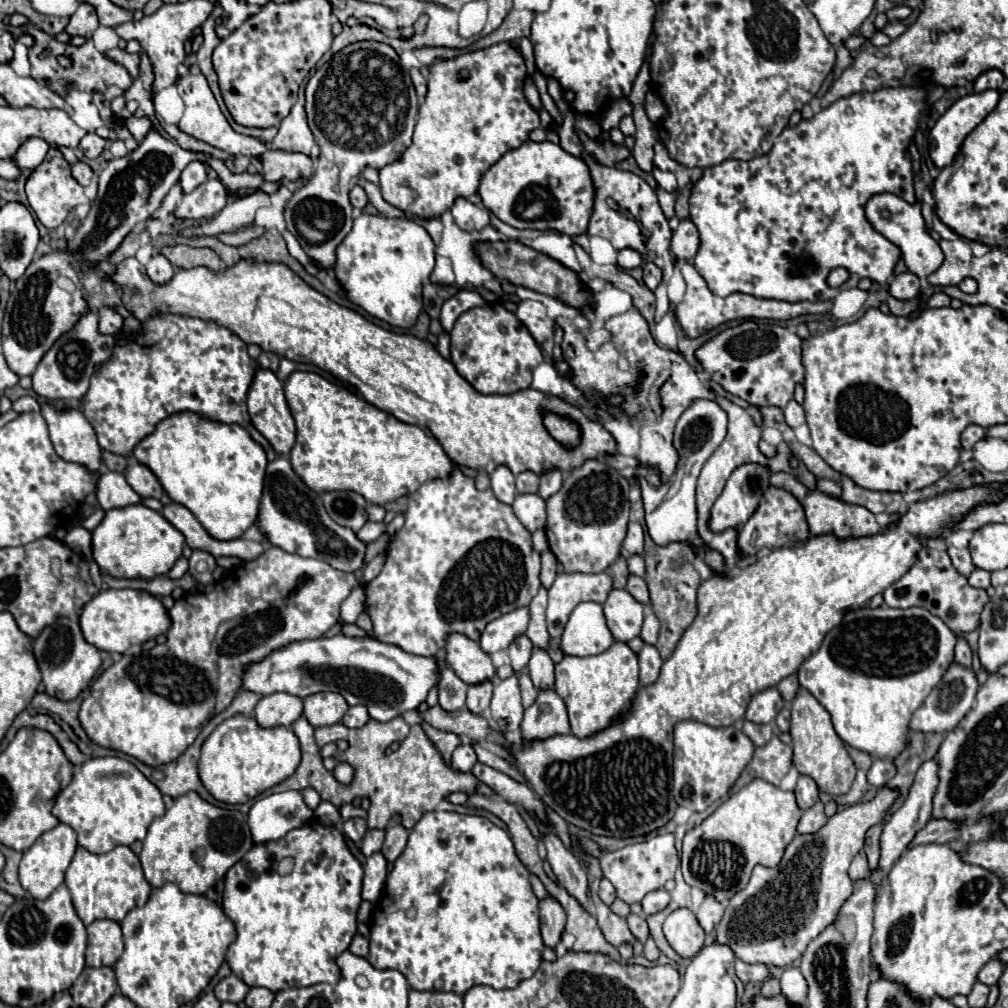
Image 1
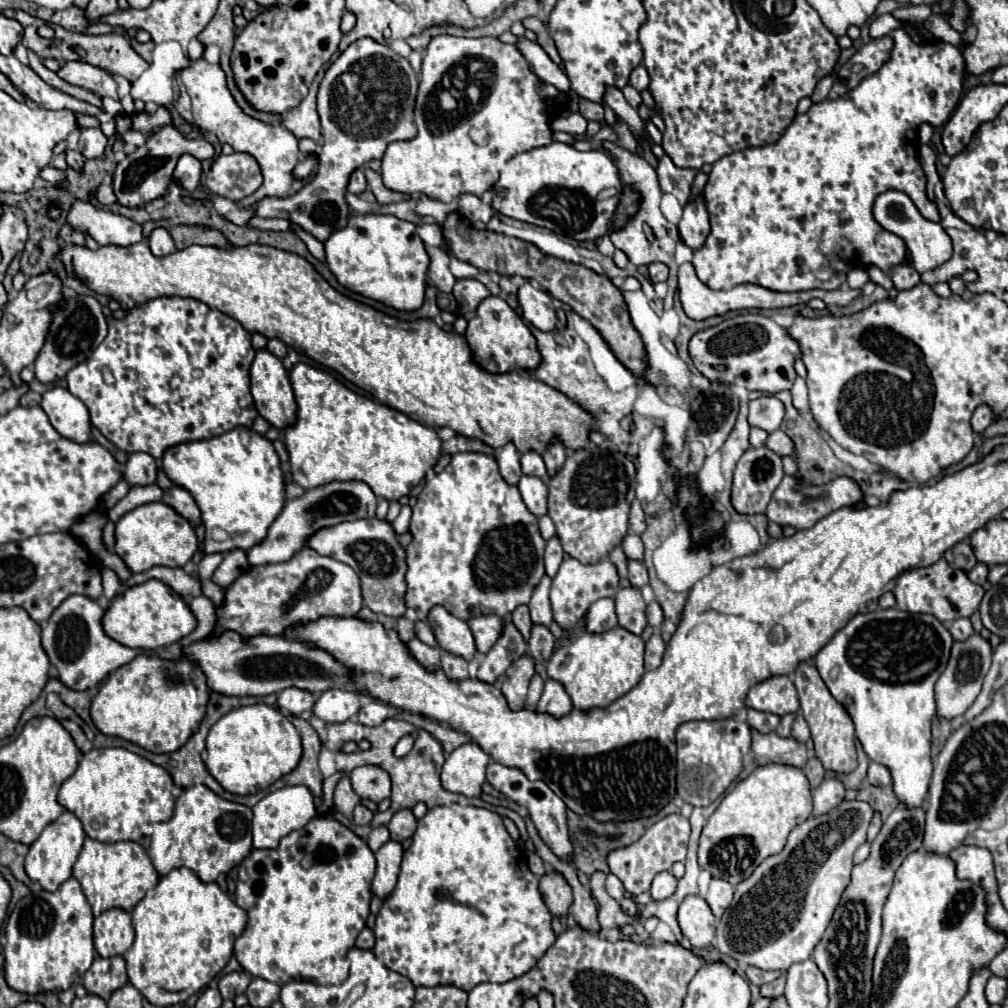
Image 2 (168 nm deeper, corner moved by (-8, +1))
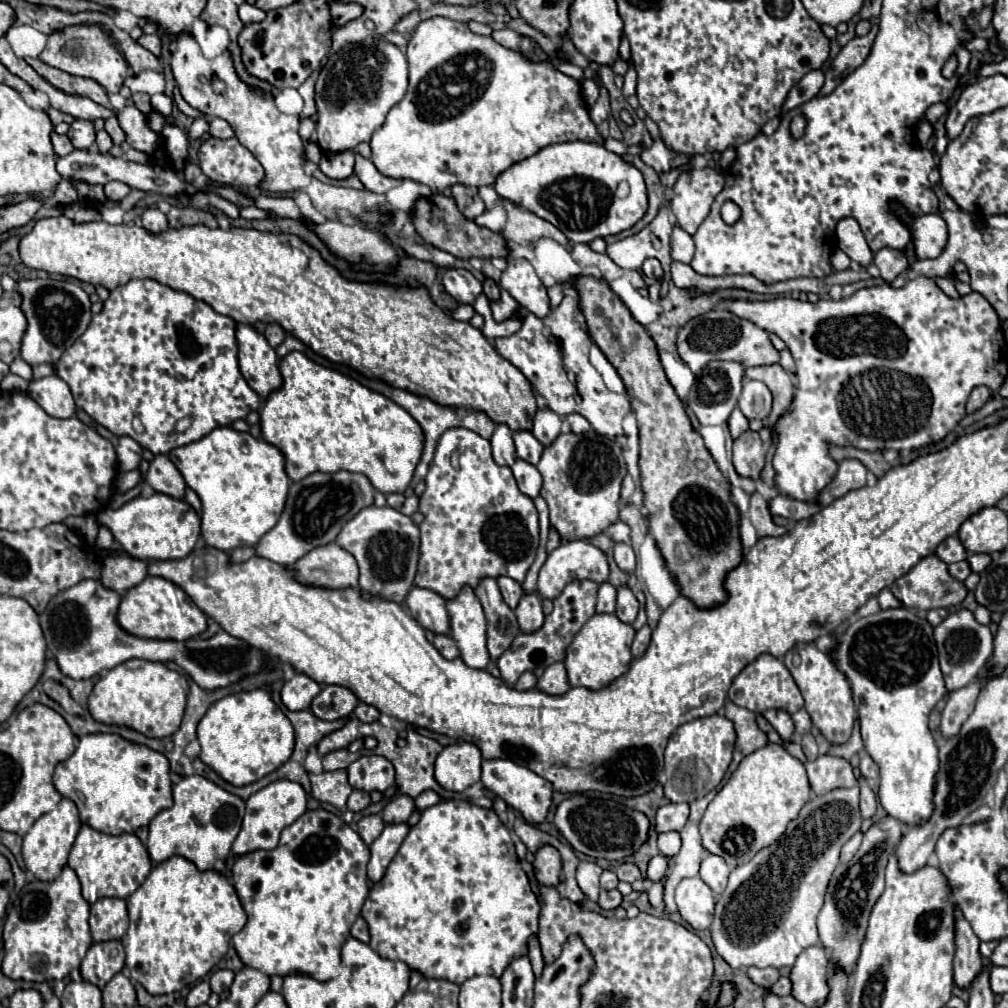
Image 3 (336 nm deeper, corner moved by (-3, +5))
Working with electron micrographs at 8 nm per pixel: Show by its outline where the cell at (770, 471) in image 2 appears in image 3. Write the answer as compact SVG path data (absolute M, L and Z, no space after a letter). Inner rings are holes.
M745 431L733 441L733 465L735 471L743 477L759 481L761 469L765 463L765 447L755 431Z

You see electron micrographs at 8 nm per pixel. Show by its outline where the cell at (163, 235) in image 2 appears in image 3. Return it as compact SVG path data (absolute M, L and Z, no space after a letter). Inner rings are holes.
M155 207L145 209L145 213L141 215L141 225L143 225L147 231L151 231L151 233L159 233L159 231L165 231L165 229L169 227L165 213L161 213L161 211L155 209Z

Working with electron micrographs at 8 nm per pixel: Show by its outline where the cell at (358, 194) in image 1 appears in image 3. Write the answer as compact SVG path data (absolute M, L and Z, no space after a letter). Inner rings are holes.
M323 151L321 161L319 161L319 169L331 177L331 179L345 179L353 173L353 165L355 165L355 157L353 151L341 151L341 153L333 153L333 151Z

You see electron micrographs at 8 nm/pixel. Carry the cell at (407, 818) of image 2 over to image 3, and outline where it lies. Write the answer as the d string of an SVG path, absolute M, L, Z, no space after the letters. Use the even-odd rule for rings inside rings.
M401 793L383 807L381 817L383 817L385 823L405 823L411 817L413 811L415 811L413 799L409 795Z

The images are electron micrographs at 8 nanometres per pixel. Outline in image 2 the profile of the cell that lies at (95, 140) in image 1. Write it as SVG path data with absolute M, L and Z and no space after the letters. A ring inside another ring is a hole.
M82 129L80 131L80 141L78 141L78 151L86 159L98 159L104 155L104 149L108 145L106 135L102 129Z

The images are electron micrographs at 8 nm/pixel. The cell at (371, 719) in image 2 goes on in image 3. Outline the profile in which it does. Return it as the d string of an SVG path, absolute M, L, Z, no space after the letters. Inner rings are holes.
M359 703L353 713L355 713L355 715L359 717L359 721L363 721L363 723L373 723L373 721L379 719L379 711L377 711L373 705L367 705L367 703Z

